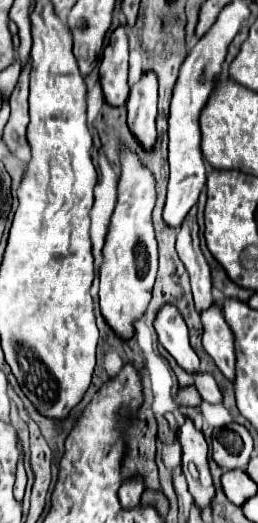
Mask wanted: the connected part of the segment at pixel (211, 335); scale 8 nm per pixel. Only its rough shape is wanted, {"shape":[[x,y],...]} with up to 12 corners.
{"shape":[[218,305],[202,315],[204,349],[228,381],[236,377],[234,333]]}

